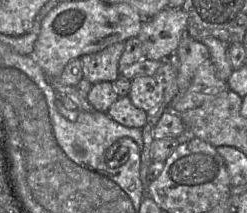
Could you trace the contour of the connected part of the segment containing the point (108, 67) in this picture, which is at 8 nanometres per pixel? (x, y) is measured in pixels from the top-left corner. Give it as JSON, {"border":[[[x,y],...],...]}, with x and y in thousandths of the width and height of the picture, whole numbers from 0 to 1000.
{"border":[[[506,197],[453,207],[425,230],[336,258],[336,366],[368,394],[397,385],[462,390],[486,357],[482,277],[502,239]]]}

